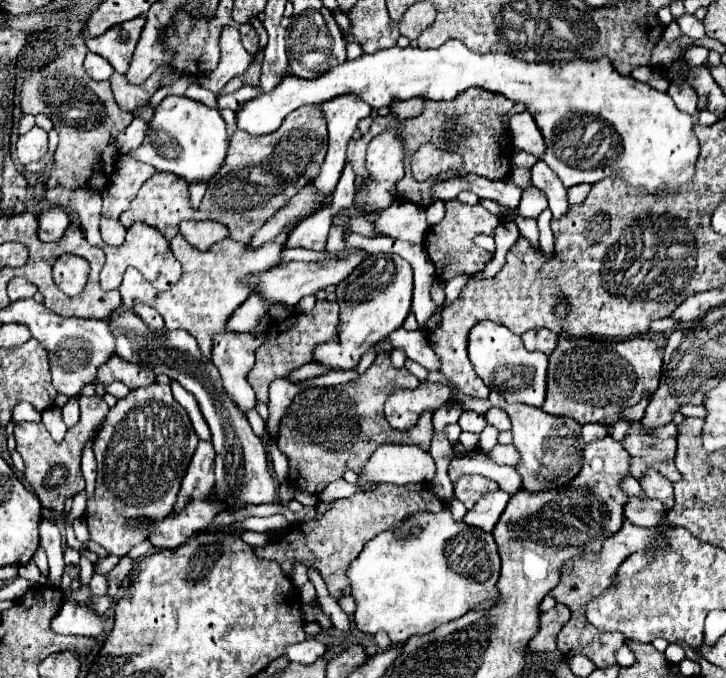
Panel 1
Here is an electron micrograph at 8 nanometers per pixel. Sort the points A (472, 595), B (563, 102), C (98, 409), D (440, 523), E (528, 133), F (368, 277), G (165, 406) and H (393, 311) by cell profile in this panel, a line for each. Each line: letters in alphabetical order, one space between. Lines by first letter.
A D
B
C
E
F H
G

